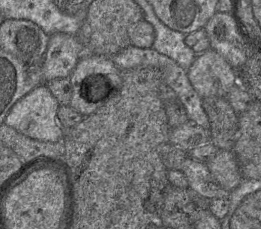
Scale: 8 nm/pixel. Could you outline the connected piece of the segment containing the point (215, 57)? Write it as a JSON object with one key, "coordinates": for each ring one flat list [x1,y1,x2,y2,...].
{"coordinates":[[212,49,196,55,194,62,187,70,187,76,202,99,226,97,238,83,238,72]]}

